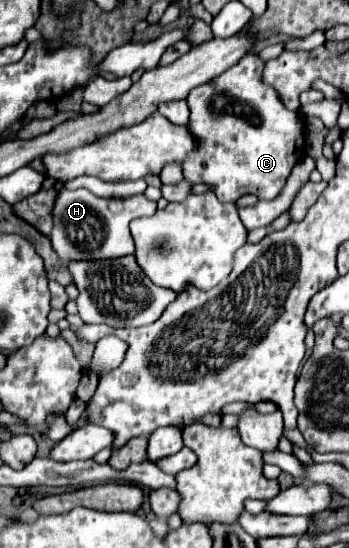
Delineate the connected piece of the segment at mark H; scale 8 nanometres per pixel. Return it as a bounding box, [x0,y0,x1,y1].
[50,189,156,261]

